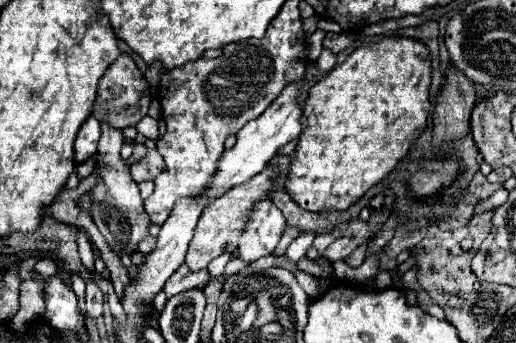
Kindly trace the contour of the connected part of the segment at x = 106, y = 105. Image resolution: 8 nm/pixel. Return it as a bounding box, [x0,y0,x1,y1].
[92,54,150,130]

